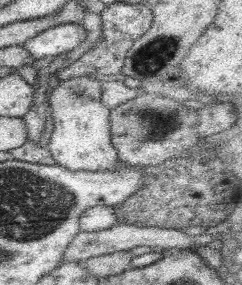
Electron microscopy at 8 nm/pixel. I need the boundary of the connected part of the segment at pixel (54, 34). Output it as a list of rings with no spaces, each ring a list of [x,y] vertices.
[[[65,23],[52,26],[23,43],[25,50],[35,59],[58,56],[75,50],[88,32],[79,24]]]

